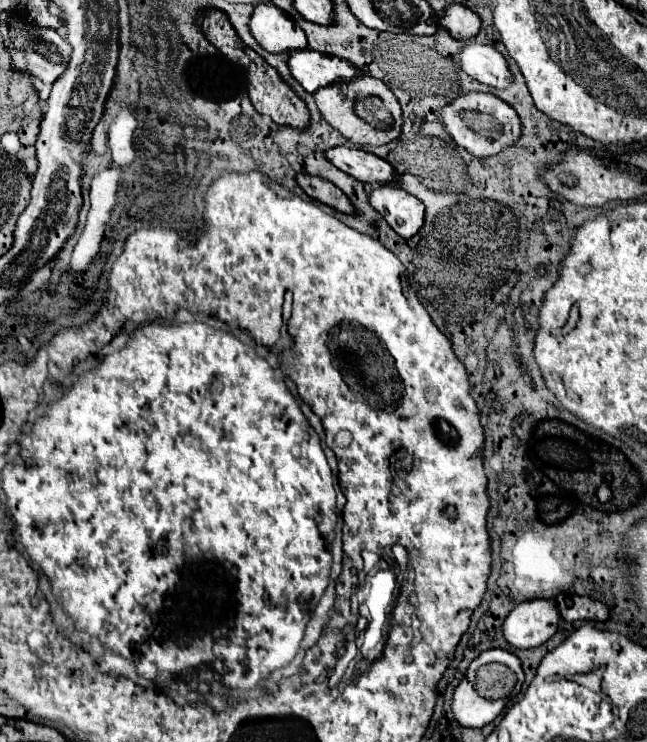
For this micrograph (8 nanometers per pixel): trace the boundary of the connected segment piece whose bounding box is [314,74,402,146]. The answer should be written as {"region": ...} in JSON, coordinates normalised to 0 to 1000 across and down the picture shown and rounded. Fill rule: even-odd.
{"region":[[[560,100],[556,105],[544,105],[541,111],[516,111],[510,116],[498,116],[485,124],[485,137],[498,154],[498,159],[513,170],[519,173],[538,191],[550,194],[550,197],[563,197],[563,194],[575,194],[575,197],[587,197],[587,194],[600,194],[606,191],[615,181],[618,181],[618,170],[621,170],[621,151],[618,151],[618,140],[612,135],[612,129],[590,113],[590,108],[578,105],[578,102],[569,102],[569,100]],[[556,129],[584,129],[597,146],[603,146],[603,154],[609,159],[609,167],[603,175],[581,175],[578,170],[566,167],[563,162],[556,162],[550,154],[547,154],[547,135],[556,132]]]}

